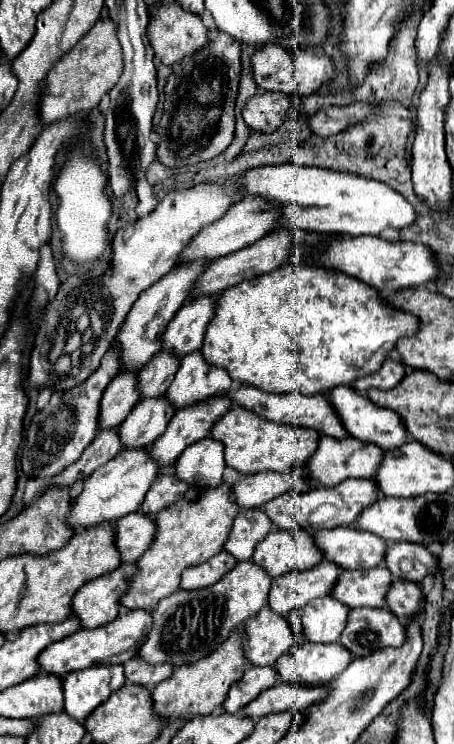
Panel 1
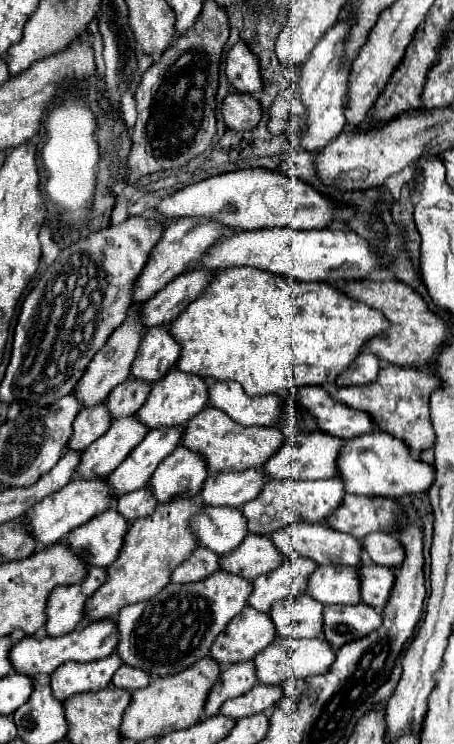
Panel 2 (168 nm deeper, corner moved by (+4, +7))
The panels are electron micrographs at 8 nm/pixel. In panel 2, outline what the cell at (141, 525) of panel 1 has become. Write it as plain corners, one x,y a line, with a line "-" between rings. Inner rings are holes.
110,508
108,512
94,516
88,524
70,532
66,542
76,552
82,550
88,564
108,566
120,554
120,548
124,544
124,532
128,532
128,526
130,524
124,522
124,516
120,516
116,508

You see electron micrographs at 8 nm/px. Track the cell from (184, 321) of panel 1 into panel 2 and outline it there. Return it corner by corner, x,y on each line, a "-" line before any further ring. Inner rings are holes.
168,324
160,328
150,328
144,334
142,346
138,356
132,364
132,376
144,380
158,380
162,378
180,358
180,342
168,332

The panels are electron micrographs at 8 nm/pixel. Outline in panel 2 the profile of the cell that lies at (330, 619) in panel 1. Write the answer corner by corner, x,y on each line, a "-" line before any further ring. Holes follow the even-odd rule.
300,594
276,602
270,608
270,618
278,636
324,638
324,634
320,634
320,622
324,622
320,620
320,612
324,612
324,604
312,600
308,594

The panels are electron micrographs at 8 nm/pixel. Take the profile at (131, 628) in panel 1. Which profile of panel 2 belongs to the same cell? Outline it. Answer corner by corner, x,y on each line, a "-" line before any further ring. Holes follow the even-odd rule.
94,620
88,626
68,632
64,636
52,638
52,636
26,636
18,640
10,652
10,662
16,668
16,672
26,676
38,676
38,674
52,674
60,664
64,662
92,662
96,658
110,656
116,650
116,620

